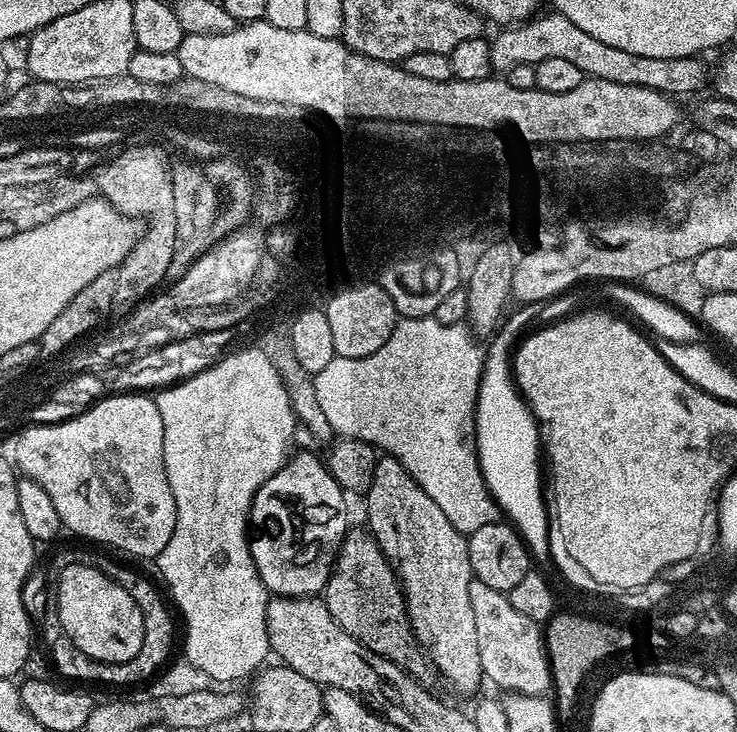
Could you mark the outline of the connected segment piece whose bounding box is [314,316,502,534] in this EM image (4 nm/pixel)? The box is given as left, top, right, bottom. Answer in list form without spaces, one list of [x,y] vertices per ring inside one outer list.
[[[423,316],[413,320],[400,318],[397,319],[390,338],[386,338],[386,343],[379,350],[374,350],[374,354],[370,354],[366,358],[342,358],[336,355],[323,370],[315,373],[314,376],[318,402],[322,402],[322,411],[326,413],[326,422],[330,422],[333,433],[340,438],[361,440],[363,444],[371,444],[381,453],[393,456],[412,475],[414,482],[418,482],[418,486],[422,486],[422,490],[426,490],[426,494],[430,494],[430,498],[434,498],[434,503],[441,508],[442,514],[446,514],[446,518],[450,518],[450,526],[454,526],[465,534],[479,530],[481,526],[497,523],[502,516],[496,499],[492,497],[484,481],[484,475],[480,469],[480,459],[476,457],[476,399],[480,393],[480,376],[484,373],[486,352],[483,347],[479,348],[476,345],[475,339],[477,340],[477,337],[464,324],[442,326],[442,322],[438,322],[432,316]]]

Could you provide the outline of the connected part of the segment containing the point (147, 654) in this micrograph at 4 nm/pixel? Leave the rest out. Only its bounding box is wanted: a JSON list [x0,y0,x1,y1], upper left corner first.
[52,566,176,684]

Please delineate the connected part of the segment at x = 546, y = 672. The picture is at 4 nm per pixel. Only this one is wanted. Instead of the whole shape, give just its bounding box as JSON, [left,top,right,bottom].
[470,578,552,697]

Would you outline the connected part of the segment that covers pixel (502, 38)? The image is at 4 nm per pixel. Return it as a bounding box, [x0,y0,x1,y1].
[491,10,710,96]

